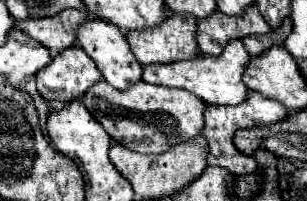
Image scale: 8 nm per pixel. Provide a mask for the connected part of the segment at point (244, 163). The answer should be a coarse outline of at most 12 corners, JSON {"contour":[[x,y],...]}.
{"contour":[[257,92],[237,106],[205,106],[209,166],[237,176],[257,170],[233,146],[239,128],[269,126],[287,108]]}

